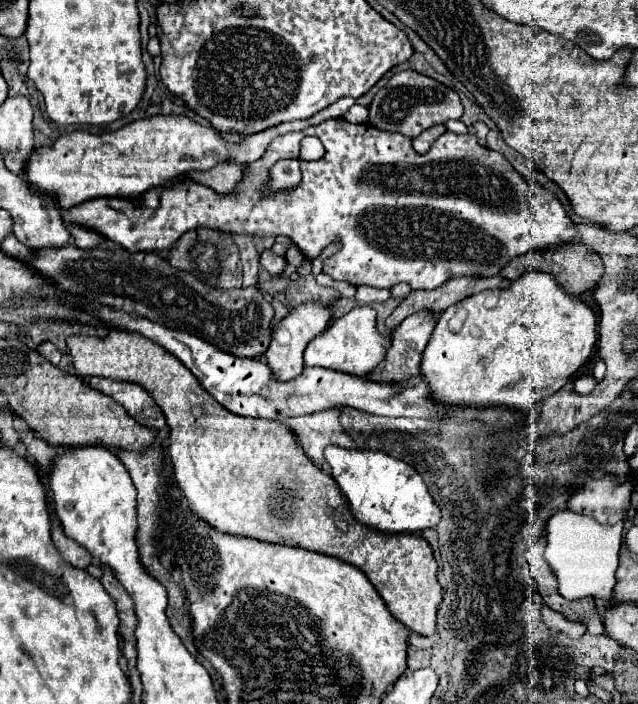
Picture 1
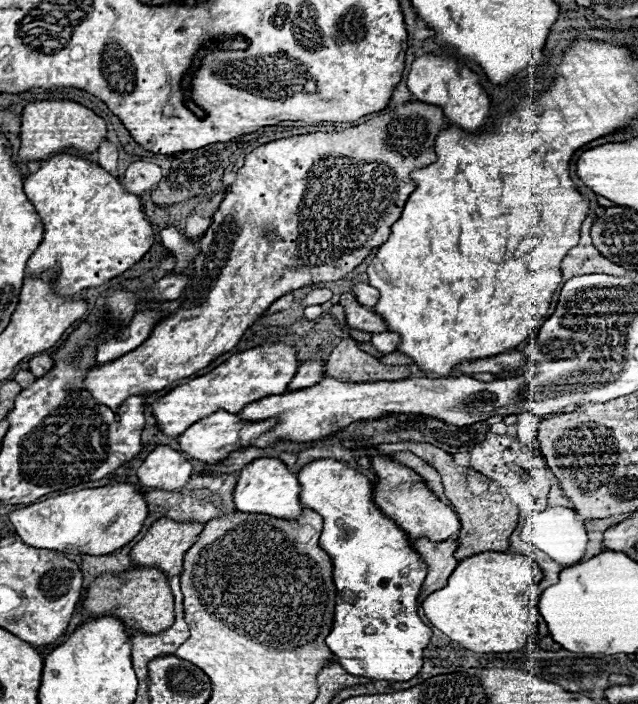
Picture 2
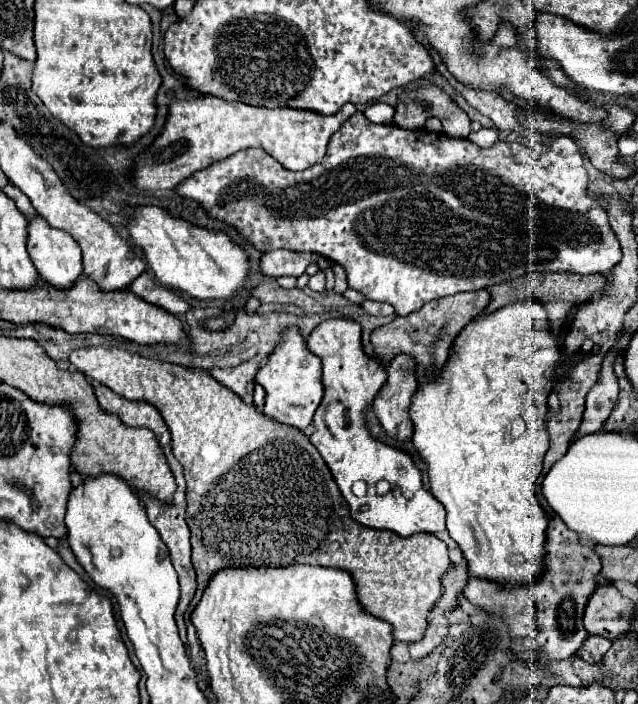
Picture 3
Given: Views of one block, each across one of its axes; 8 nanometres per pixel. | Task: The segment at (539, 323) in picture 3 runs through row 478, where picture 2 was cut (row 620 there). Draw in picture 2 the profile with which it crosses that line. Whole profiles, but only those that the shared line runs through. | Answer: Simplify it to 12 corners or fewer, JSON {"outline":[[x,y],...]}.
{"outline":[[482,552],[422,602],[472,652],[516,652],[536,632],[528,556]]}

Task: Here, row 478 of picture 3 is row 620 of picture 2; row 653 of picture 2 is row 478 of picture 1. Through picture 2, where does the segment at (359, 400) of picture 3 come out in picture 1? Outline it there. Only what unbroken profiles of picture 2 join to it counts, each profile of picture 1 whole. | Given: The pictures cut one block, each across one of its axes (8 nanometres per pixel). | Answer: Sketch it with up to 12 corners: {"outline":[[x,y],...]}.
{"outline":[[324,450],[348,510],[382,534],[436,528],[440,506],[408,462]]}

